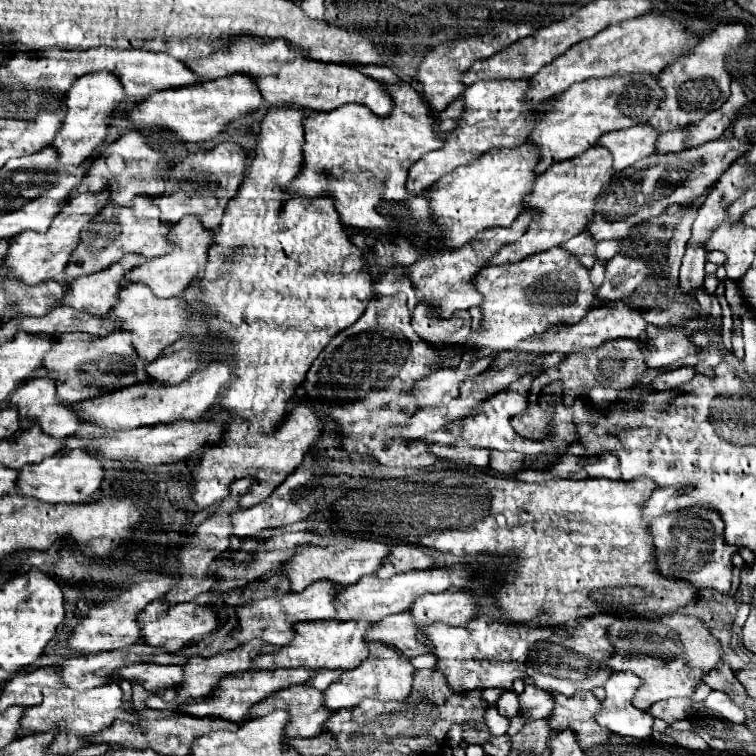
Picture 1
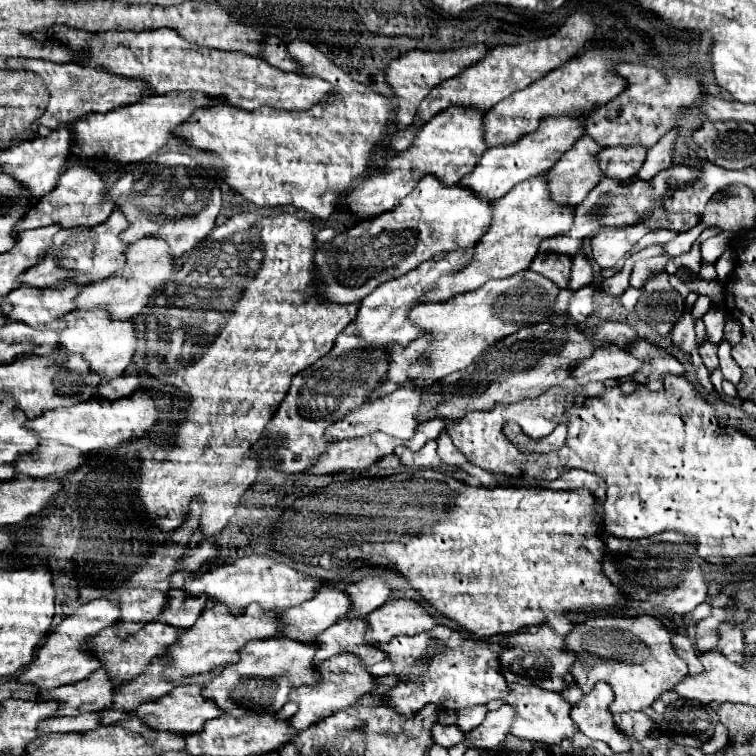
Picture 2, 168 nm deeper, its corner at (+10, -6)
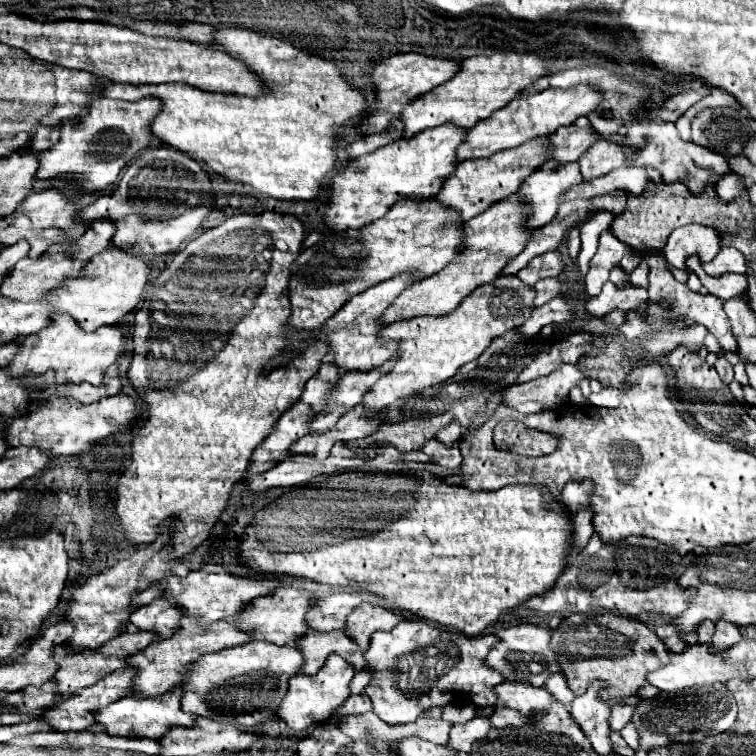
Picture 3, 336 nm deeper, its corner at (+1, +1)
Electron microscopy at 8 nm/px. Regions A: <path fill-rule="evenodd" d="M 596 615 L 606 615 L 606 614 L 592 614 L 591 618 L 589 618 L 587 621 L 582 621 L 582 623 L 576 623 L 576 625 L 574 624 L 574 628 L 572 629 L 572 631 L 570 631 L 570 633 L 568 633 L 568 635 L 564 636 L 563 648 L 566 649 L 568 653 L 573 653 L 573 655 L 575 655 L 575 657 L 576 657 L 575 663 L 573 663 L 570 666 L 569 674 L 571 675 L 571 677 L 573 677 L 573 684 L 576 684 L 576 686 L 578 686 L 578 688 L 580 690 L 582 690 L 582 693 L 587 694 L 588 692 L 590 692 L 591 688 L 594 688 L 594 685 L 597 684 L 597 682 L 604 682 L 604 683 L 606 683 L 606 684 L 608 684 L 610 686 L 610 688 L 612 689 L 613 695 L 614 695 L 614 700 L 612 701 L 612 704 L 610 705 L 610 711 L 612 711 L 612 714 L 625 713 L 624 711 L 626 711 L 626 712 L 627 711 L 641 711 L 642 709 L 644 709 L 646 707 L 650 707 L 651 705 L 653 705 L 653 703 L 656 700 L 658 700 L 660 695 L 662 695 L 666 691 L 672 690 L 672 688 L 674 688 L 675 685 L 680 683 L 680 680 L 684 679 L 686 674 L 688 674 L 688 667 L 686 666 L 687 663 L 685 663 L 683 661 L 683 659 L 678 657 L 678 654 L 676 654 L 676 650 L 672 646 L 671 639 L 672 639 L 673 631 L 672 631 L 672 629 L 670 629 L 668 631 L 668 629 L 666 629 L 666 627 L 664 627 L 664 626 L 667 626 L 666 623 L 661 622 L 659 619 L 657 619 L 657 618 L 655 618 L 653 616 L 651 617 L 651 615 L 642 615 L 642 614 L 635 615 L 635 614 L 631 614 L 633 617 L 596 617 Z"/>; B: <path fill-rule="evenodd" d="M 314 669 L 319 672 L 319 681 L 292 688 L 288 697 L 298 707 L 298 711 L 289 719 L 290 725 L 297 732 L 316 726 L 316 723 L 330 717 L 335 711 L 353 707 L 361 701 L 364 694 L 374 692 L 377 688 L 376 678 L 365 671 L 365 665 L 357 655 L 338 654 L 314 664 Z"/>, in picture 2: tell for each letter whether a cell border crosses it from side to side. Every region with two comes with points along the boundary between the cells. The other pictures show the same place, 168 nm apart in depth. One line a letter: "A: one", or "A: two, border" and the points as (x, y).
A: one
B: one

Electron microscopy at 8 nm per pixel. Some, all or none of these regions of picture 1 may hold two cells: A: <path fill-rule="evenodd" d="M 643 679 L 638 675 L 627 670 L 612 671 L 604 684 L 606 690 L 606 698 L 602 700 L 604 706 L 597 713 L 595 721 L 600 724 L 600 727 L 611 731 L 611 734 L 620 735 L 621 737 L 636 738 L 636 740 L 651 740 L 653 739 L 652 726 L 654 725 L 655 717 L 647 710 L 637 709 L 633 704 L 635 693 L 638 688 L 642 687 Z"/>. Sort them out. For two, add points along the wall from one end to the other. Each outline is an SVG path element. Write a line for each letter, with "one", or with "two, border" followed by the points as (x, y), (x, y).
A: one

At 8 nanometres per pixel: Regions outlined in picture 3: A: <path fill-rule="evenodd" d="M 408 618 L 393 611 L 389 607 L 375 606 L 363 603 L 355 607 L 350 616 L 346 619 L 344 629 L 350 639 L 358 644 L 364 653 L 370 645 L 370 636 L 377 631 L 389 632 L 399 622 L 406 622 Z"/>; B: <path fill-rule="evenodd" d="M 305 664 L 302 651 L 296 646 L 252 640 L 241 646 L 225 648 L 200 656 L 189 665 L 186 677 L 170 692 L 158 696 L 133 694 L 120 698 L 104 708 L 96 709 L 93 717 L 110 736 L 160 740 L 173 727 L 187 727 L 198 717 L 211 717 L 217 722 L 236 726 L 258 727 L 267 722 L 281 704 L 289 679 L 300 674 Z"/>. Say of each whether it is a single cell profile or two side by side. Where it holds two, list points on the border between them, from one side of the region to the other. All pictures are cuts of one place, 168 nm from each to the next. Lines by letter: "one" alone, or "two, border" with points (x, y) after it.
A: one
B: two, border (181, 685), (180, 705), (184, 711), (192, 712), (197, 717)

